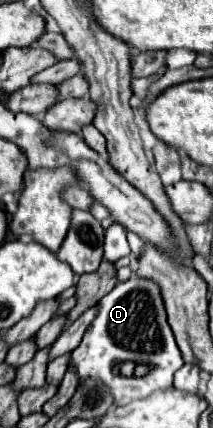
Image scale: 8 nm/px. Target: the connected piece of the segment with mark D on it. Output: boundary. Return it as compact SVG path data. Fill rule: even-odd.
M132 276L130 280L116 284L114 290L110 290L98 302L98 314L86 330L80 346L70 354L68 362L68 366L76 370L80 382L88 378L100 380L114 396L114 406L124 406L134 400L146 398L152 392L172 388L174 372L182 368L182 364L184 360L180 348L176 346L174 334L166 322L166 310L158 286L152 280L138 276ZM126 360L132 360L136 364L146 364L150 360L152 364L148 366L152 370L142 378L126 378L120 374L120 364Z

